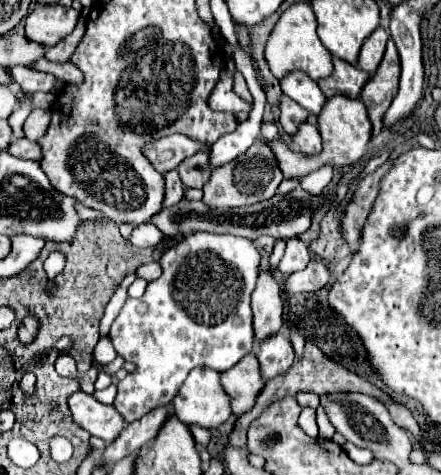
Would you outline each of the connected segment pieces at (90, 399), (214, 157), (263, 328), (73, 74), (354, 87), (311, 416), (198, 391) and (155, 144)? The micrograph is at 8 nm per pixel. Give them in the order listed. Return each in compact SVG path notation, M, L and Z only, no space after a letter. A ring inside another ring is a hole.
M77 392L69 398L69 408L73 412L73 420L87 430L91 436L103 438L107 444L113 442L121 430L125 428L125 420L121 414L107 404L95 400L95 396Z
M237 52L237 58L235 58L237 66L241 68L241 74L245 76L247 80L247 86L249 86L249 92L253 96L253 110L249 112L249 118L245 122L239 122L239 126L221 136L213 148L211 148L211 166L217 168L221 164L227 164L229 160L235 160L241 152L245 152L257 138L259 138L259 132L261 132L261 124L263 124L263 108L265 108L265 94L263 90L259 88L257 80L255 80L255 70L249 62L249 54L245 52Z
M259 268L257 288L251 294L251 308L253 308L253 328L257 340L263 340L265 336L271 336L273 332L281 330L283 326L281 286L269 270Z
M41 58L41 60L37 60L37 62L33 64L33 68L37 68L37 70L43 72L51 72L51 74L57 78L74 84L80 84L83 80L82 72L69 62L61 64L49 62L49 60Z
M333 58L333 66L335 66L333 76L319 80L319 88L325 92L325 96L331 98L343 94L347 98L361 98L361 90L371 76L359 66L353 68L353 64L343 64L343 60L337 58Z
M309 406L303 408L303 412L301 412L301 416L299 416L299 424L301 424L301 428L303 428L311 438L318 438L319 430L317 422L315 422L315 410L313 410L313 408L309 408Z
M193 368L181 386L181 392L171 402L175 416L185 424L217 428L229 416L229 396L219 382L219 372L213 368Z
M181 134L157 138L143 146L143 154L147 156L147 160L153 164L153 168L159 174L165 174L165 172L177 168L185 158L193 156L199 150L201 150L201 144L197 144L195 140L181 136Z

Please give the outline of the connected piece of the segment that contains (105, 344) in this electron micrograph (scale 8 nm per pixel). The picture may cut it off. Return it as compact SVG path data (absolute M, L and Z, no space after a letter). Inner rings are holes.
M101 338L99 344L95 346L95 360L103 366L103 364L109 364L117 358L117 352L113 348L113 344L109 342L109 338Z

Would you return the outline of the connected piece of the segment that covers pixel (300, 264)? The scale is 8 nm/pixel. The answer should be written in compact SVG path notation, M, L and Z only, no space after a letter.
M289 238L287 240L287 248L285 248L285 256L279 262L279 270L283 274L293 274L299 268L305 268L305 264L309 260L311 260L309 248L299 238Z

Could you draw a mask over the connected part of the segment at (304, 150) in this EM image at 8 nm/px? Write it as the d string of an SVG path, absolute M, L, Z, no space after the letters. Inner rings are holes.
M309 122L301 124L301 132L297 132L297 136L293 136L293 146L295 150L299 150L305 156L313 156L321 152L321 134L315 126L311 126Z

